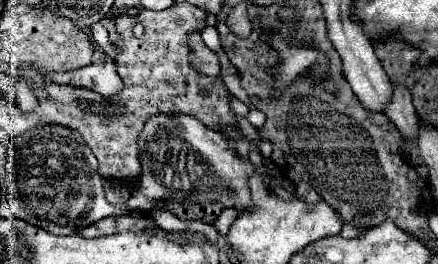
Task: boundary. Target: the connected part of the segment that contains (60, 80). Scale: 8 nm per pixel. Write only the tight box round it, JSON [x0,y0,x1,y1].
[48,56,122,98]

